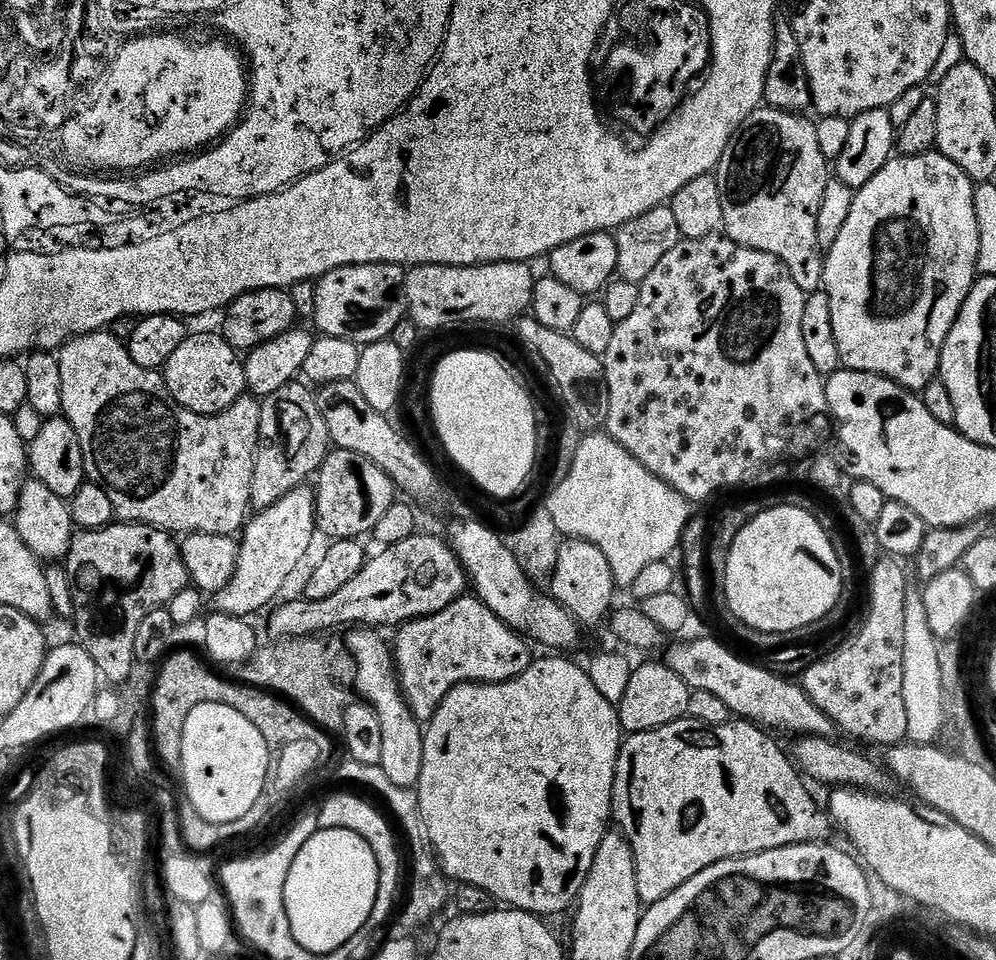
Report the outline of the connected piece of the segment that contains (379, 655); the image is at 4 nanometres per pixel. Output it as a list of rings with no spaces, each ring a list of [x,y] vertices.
[[[352,630],[348,636],[348,648],[356,659],[356,688],[360,691],[359,699],[368,704],[378,714],[378,722],[382,722],[382,762],[380,768],[386,770],[390,782],[403,788],[415,789],[418,778],[422,774],[422,750],[424,749],[424,728],[421,721],[408,709],[404,700],[404,691],[400,688],[400,678],[396,675],[393,653],[375,636],[372,630]]]

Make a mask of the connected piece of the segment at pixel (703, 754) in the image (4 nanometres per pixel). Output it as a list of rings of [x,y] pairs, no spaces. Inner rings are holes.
[[[685,718],[678,722],[670,722],[670,726],[658,726],[658,730],[646,730],[645,732],[631,733],[621,743],[616,773],[614,774],[614,786],[612,787],[612,815],[619,831],[630,842],[634,850],[634,862],[638,874],[638,894],[645,905],[658,902],[666,898],[682,882],[690,882],[694,874],[702,874],[710,866],[714,866],[723,860],[733,860],[739,856],[753,856],[766,850],[778,850],[782,846],[791,844],[818,844],[829,839],[828,831],[833,831],[834,825],[827,811],[816,809],[816,800],[808,793],[809,785],[805,777],[798,771],[793,757],[788,756],[776,745],[775,735],[769,734],[759,724],[747,720],[733,718],[722,726],[706,726],[702,722]]]

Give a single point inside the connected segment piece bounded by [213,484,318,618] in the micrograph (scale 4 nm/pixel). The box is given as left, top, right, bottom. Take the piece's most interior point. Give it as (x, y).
(274, 541)

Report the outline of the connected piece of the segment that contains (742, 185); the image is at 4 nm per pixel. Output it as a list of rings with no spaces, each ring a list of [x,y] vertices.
[[[761,106],[755,112],[750,114],[750,118],[746,118],[746,122],[740,131],[733,136],[732,141],[726,146],[726,150],[722,154],[720,164],[716,167],[714,173],[718,182],[718,190],[722,190],[722,214],[724,215],[723,235],[728,236],[735,242],[747,248],[754,250],[762,250],[766,254],[770,254],[774,258],[778,258],[786,266],[788,273],[794,278],[794,282],[798,282],[798,286],[806,294],[821,291],[824,283],[824,258],[825,249],[820,247],[818,242],[818,206],[822,206],[822,194],[826,194],[826,186],[830,179],[830,162],[822,154],[820,143],[818,142],[818,134],[816,133],[817,125],[808,121],[809,117],[804,114],[794,112],[783,112],[777,108]]]

